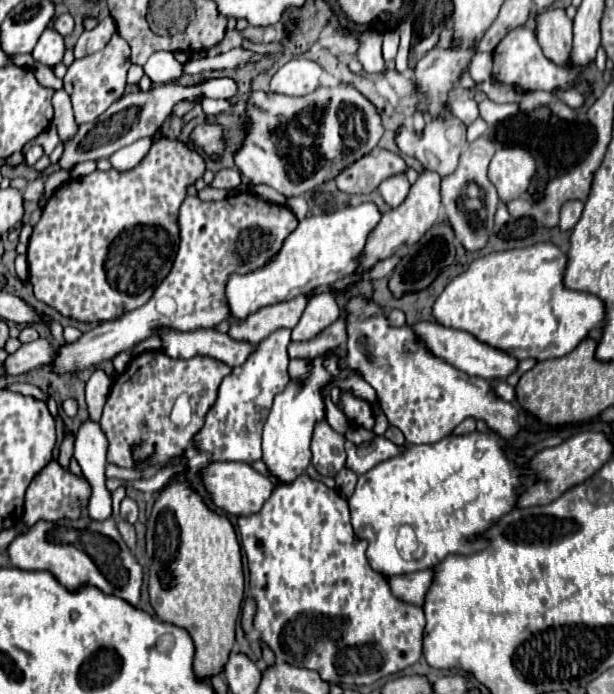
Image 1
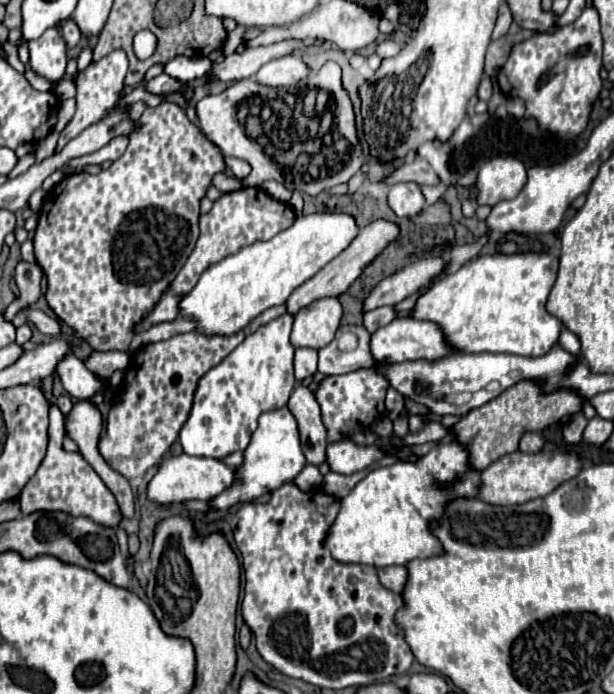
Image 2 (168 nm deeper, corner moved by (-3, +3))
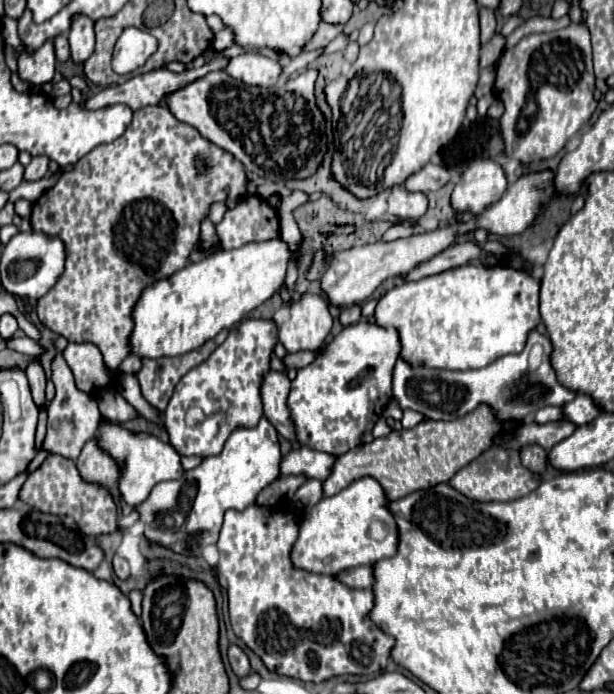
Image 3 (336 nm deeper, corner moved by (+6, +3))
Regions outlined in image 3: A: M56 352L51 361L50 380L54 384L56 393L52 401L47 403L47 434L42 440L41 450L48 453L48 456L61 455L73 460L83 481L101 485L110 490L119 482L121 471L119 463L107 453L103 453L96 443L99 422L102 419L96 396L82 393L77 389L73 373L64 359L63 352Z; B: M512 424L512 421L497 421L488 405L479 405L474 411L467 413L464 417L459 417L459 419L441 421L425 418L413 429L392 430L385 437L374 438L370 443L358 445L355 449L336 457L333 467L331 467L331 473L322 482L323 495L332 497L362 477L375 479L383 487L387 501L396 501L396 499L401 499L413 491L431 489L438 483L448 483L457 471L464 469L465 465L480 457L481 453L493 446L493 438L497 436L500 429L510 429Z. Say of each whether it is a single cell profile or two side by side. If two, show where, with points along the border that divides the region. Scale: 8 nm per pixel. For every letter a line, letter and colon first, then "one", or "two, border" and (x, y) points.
A: two, border (95, 438), (89, 439), (84, 444), (73, 461)
B: one

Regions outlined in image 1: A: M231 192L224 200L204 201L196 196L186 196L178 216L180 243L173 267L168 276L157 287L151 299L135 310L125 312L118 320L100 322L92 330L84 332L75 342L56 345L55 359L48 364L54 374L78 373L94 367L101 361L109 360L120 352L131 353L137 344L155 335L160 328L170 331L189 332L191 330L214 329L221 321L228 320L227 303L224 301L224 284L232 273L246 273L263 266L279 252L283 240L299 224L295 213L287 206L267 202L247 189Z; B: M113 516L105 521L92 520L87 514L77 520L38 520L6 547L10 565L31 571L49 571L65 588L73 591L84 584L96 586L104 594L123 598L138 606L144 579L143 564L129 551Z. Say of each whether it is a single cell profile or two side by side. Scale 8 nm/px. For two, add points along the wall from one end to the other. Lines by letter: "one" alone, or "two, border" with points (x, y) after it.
A: one
B: one

